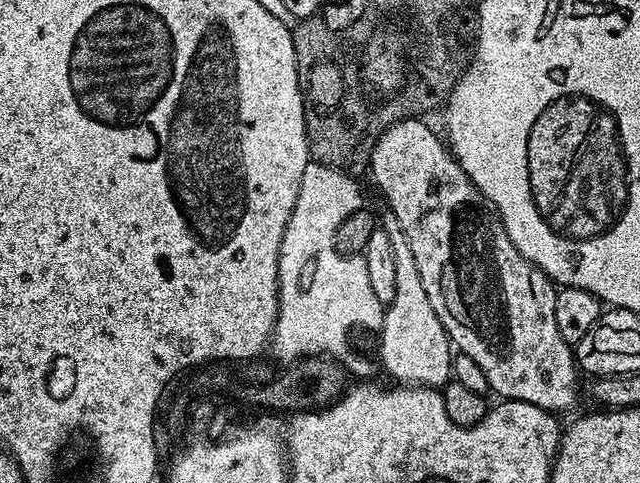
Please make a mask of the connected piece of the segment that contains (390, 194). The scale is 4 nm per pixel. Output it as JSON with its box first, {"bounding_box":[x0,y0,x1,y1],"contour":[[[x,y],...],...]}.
{"bounding_box":[369,117,581,412],"contour":[[[422,117],[406,118],[390,126],[380,136],[373,148],[369,174],[370,177],[375,177],[375,182],[379,185],[384,200],[387,201],[384,202],[386,209],[391,210],[393,216],[397,216],[397,224],[401,224],[401,232],[405,232],[405,240],[409,240],[409,248],[417,260],[418,270],[421,271],[421,285],[425,287],[425,296],[429,296],[429,304],[433,304],[433,312],[437,312],[437,320],[441,320],[441,324],[445,328],[447,337],[451,339],[454,349],[460,354],[469,356],[469,360],[473,360],[473,364],[477,364],[477,368],[481,368],[481,372],[485,372],[488,387],[492,391],[496,390],[500,394],[498,396],[500,399],[528,402],[537,408],[552,412],[569,409],[579,398],[579,386],[575,381],[581,378],[581,374],[577,369],[572,343],[566,342],[561,336],[561,332],[557,332],[556,283],[552,282],[538,266],[535,266],[529,260],[525,260],[525,256],[521,256],[521,252],[517,252],[513,240],[509,240],[502,222],[499,221],[498,214],[488,205],[483,195],[479,193],[479,189],[465,176],[463,169],[449,153],[444,139],[440,135],[438,138],[423,122],[426,121]]]}

